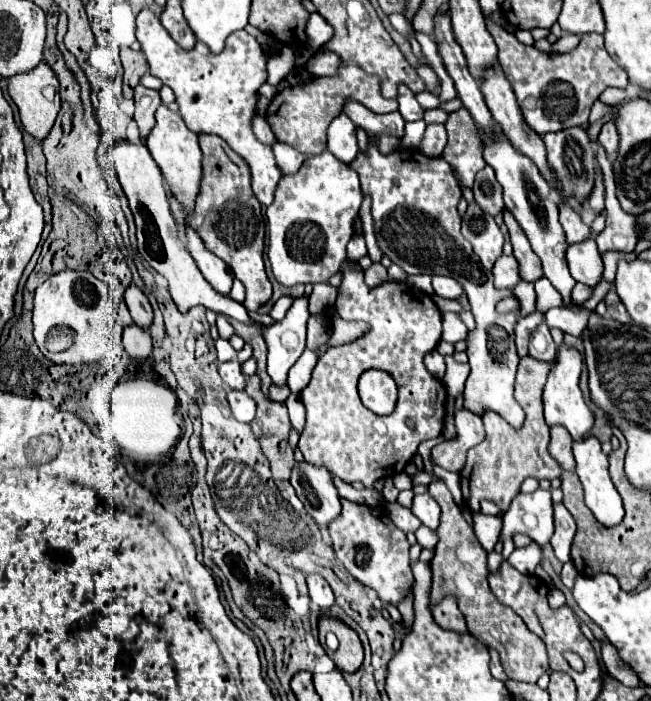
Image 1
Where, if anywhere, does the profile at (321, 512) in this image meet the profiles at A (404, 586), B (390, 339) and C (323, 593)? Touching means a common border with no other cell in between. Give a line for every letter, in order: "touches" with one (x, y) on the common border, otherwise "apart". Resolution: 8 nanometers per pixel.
A: touches (337, 515)
B: touches (320, 463)
C: apart

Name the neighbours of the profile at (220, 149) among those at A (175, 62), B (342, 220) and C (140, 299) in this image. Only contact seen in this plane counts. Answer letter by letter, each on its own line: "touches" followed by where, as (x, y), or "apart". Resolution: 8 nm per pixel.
A: touches (240, 159)
B: touches (265, 223)
C: apart

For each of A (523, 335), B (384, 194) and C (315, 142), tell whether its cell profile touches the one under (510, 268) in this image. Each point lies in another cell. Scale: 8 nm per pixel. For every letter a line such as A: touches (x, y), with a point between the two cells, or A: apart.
A: apart
B: touches (495, 285)
C: apart

